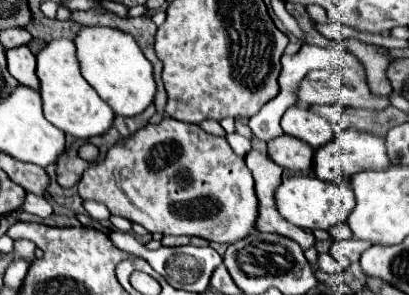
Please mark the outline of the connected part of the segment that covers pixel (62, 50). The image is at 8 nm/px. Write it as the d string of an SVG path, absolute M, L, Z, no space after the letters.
M64 37L54 39L36 55L36 59L38 59L36 75L40 79L44 117L52 125L60 127L64 133L70 133L76 139L90 139L94 135L106 133L110 129L110 123L114 121L114 111L98 97L98 93L94 93L94 89L82 77L74 43Z

